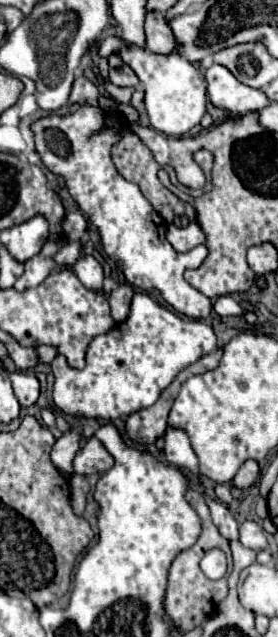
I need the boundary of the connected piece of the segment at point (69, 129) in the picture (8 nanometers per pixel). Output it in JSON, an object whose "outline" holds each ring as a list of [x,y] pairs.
{"outline":[[[83,105],[69,115],[47,115],[37,119],[31,131],[43,165],[65,179],[71,197],[97,227],[103,251],[123,265],[125,279],[131,285],[143,291],[159,291],[175,311],[187,317],[209,317],[211,301],[183,279],[185,269],[197,269],[205,261],[207,247],[201,245],[201,249],[177,253],[165,237],[159,237],[159,229],[165,229],[163,219],[143,197],[141,189],[125,181],[111,161],[111,145],[117,142],[118,135],[113,127],[104,128],[104,117],[98,106]]]}

